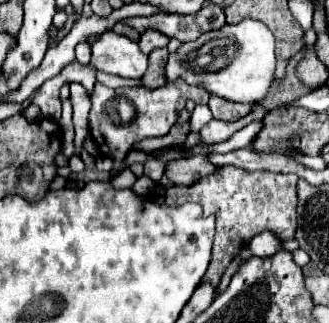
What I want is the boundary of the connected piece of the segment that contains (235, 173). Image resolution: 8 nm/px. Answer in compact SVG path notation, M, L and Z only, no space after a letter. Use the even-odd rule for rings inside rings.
M225 165L215 173L201 177L195 185L171 185L167 187L167 205L181 205L185 201L201 203L207 213L215 213L215 241L213 257L203 281L219 283L223 271L233 257L261 231L269 229L279 235L281 241L293 239L297 229L297 175L283 175L273 171L245 171L235 165Z

